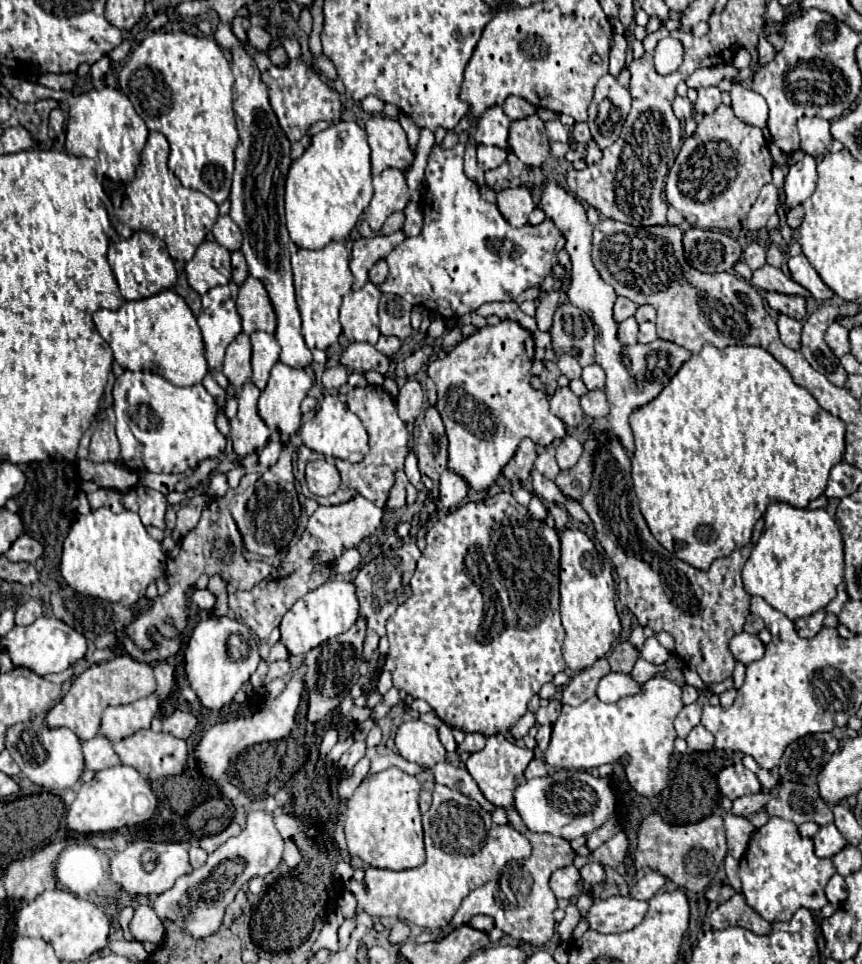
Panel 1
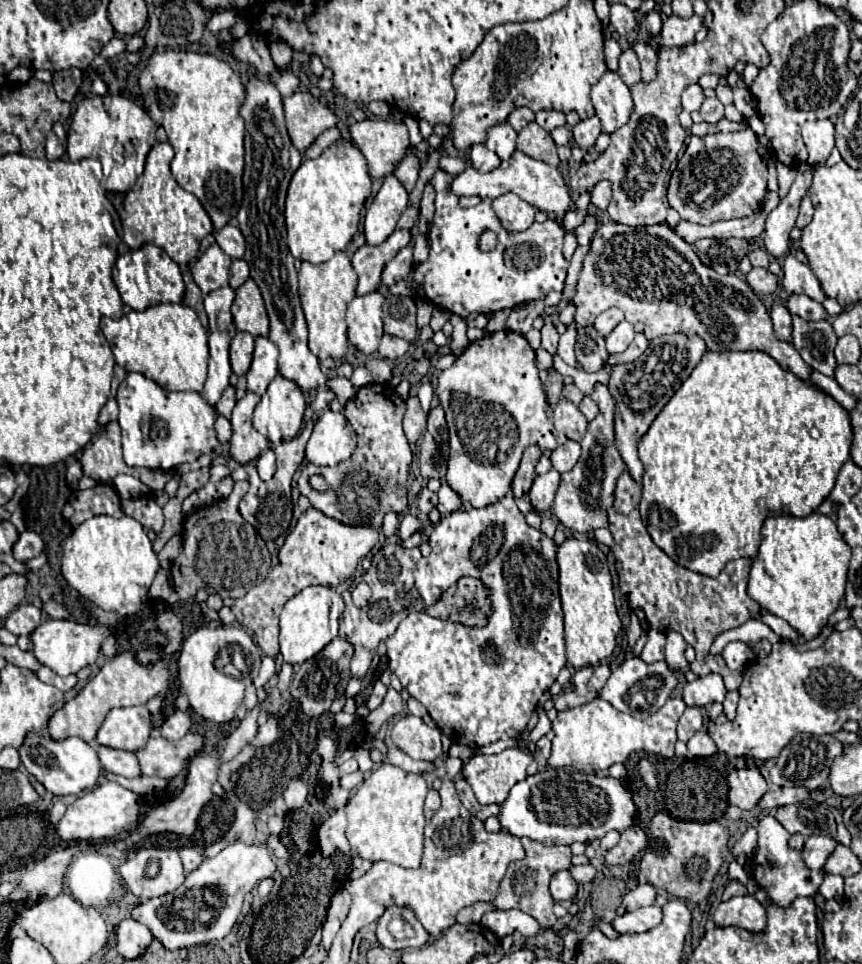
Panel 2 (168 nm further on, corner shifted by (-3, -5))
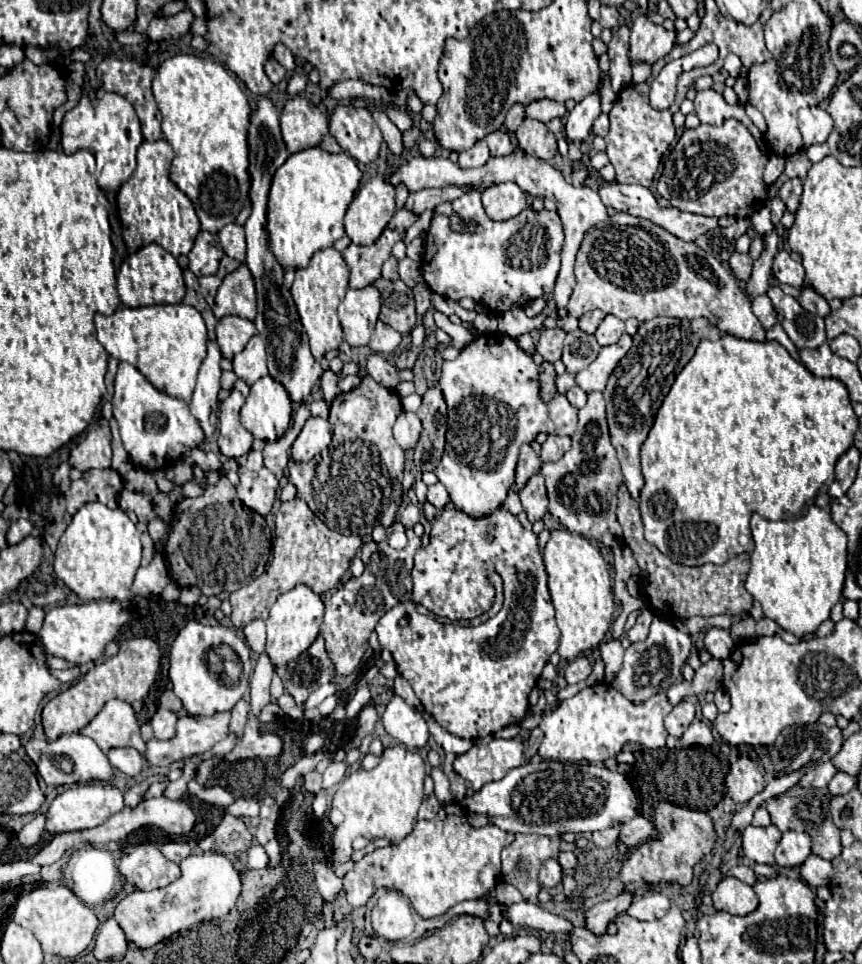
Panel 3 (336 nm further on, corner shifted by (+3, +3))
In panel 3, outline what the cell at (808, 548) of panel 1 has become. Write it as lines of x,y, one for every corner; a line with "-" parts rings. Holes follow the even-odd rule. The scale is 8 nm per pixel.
810,506
806,516
770,522
760,514
750,520
754,552
746,580
746,590
760,602
764,616
794,636
816,632
830,618
832,606
840,600
846,576
846,532
832,516
818,506

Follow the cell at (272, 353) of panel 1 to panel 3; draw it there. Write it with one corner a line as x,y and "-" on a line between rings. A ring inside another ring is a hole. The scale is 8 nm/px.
260,336
250,338
246,348
232,358
232,366
234,366
236,376
240,380
244,380
248,386
252,386
258,378
268,374
268,370
266,370
266,348
264,348
264,342
260,340

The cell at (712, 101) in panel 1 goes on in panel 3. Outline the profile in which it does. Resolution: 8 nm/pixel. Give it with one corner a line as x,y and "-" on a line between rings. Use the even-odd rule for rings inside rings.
702,90
702,92
698,92
696,98
694,98
694,104
696,104
696,116
700,118
702,124
720,126
728,118
736,118
736,120
744,122
748,126
750,134
754,136
754,140
764,150
764,138
762,138
760,130
752,124
752,120
746,116
746,112
744,112
742,106
730,106
730,104
726,104
726,100
722,98
722,94
718,94
714,90

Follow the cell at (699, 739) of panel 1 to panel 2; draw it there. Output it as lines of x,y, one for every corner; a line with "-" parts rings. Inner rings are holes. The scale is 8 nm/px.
698,730
690,740
688,740
688,750
692,756
712,756
716,752
714,740
708,736
706,730

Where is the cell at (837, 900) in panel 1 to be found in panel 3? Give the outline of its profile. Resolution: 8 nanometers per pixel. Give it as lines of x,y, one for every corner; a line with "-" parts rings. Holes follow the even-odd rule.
810,854
808,860
800,866
800,876
808,886
828,886
832,878
832,864
820,856

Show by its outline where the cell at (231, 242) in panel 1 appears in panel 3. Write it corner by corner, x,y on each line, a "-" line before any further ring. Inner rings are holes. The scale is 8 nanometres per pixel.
228,224
228,226
224,226
218,232
218,238
220,238
220,244
222,244
224,252
230,258
234,258
238,262
244,262
246,240
244,240
244,228
240,224

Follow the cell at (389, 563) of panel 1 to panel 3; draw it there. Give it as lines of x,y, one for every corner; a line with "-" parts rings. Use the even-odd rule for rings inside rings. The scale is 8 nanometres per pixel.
406,530
406,534
408,534
408,544
404,550
394,550
388,546
388,542
362,544
360,552
362,552
362,562
366,566
364,574
360,578
350,578
344,586
336,588
330,594
330,600
324,612
324,622
320,626
320,634
326,640
326,652
334,662
338,676
352,674
354,668
360,664
368,648
368,638
376,628
378,620
386,612
386,598
404,598
404,600
410,598
412,558
422,544
412,530

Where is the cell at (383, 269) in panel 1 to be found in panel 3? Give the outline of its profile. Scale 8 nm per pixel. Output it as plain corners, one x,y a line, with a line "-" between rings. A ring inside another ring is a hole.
390,256
384,266
382,266
382,278
386,280
396,280
398,278
398,260
394,256

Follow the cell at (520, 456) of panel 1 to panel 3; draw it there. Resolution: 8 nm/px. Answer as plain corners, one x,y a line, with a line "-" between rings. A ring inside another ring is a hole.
522,444
518,466
516,466
516,482
514,482
512,490
520,492
524,488
524,484
540,470
540,466
542,466
540,456
530,448
530,444

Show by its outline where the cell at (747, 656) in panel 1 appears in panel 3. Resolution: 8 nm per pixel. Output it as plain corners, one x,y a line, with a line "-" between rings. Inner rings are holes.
710,628
704,634
704,648
718,660
724,660
734,650
734,640
724,628

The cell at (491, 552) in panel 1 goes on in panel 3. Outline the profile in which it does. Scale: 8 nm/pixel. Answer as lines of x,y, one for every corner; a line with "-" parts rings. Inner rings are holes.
446,508
442,514
444,516
438,516
438,522
434,520
432,524
430,544
420,548
414,556
416,572
412,572
412,576
420,576
420,564
424,564
424,560
432,560
432,556
452,560
452,564
464,564
464,568
494,568
504,578
504,608
494,616
494,622
484,622
480,626
452,626
418,614
416,600
411,599
390,608
380,618
376,632
380,646
392,652
398,672
412,684
426,712
450,734
476,740
490,736
504,726
522,722
528,710
528,694
536,686
550,654
556,652
560,630
554,620
554,606
546,586
546,570
542,552
538,550
538,536
532,530
524,530
518,518
504,508
498,508
494,514
480,520
474,520
456,508
-
404,614
410,616
408,628
398,626
398,620

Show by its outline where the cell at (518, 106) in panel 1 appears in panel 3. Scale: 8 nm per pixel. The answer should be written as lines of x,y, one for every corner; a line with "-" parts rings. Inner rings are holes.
516,104
516,106
512,106
510,108
510,112
506,114
506,122
504,122
504,126
508,128
508,130
516,130
520,124
522,124
522,120
524,120
524,106
520,106
520,104

